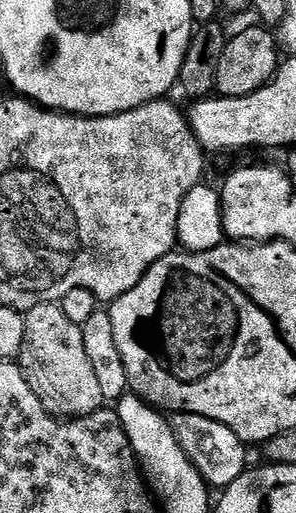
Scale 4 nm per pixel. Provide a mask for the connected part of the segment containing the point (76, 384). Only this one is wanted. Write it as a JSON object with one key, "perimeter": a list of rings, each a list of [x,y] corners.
{"perimeter":[[[60,303],[40,304],[25,312],[23,350],[19,363],[31,390],[35,390],[39,402],[43,402],[52,416],[80,418],[102,411],[104,404],[101,403],[106,403],[107,397],[99,386],[91,358],[87,358],[81,326],[63,314]]]}

